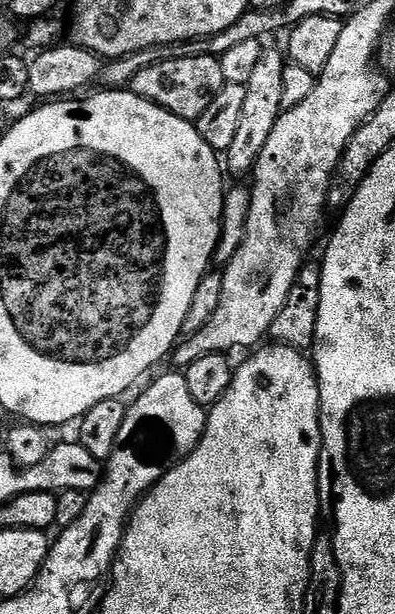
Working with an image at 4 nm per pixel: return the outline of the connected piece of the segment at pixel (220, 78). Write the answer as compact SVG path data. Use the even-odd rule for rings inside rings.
M216 56L172 58L156 66L148 66L148 70L140 70L140 74L132 78L129 91L135 92L140 98L151 100L153 104L160 105L180 118L197 122L200 114L208 110L212 98L216 98L216 94L220 94L226 84L224 70L220 70L220 62Z

